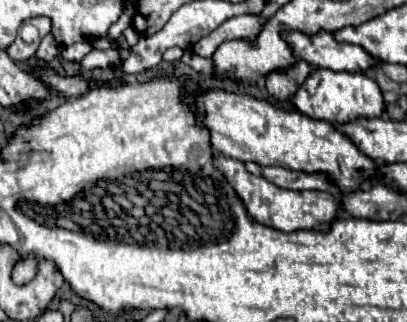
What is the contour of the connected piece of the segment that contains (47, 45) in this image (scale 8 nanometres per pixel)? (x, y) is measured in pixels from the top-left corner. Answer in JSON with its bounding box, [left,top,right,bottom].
[35,34,61,62]

